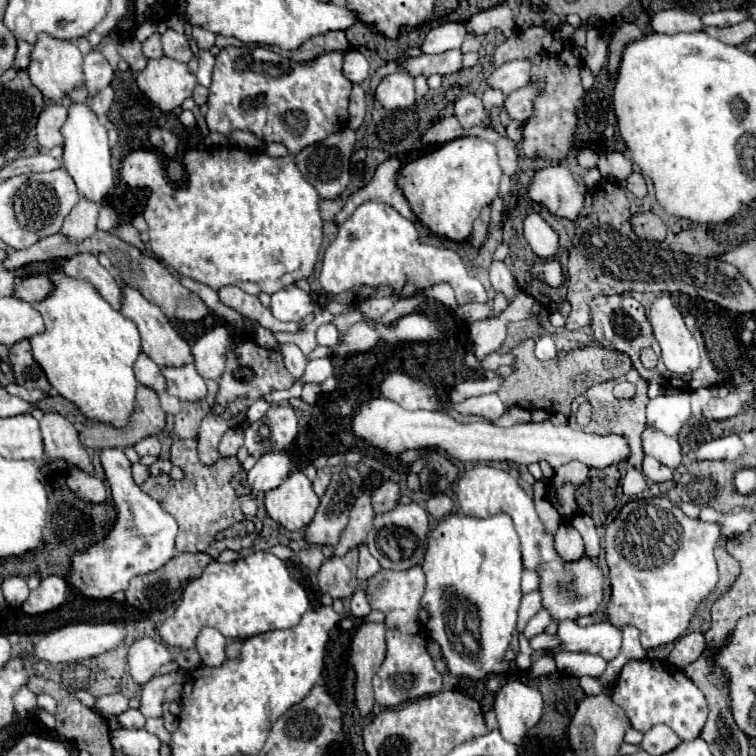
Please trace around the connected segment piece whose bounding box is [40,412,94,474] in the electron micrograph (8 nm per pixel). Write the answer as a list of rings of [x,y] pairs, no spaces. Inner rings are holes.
[[[52,412],[44,414],[40,420],[40,430],[44,438],[44,450],[48,460],[64,458],[70,466],[78,466],[84,472],[94,472],[88,452],[78,442],[78,432],[70,420]]]

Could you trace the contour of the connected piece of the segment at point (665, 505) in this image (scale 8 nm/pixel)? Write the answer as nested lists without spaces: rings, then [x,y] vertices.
[[[656,496],[656,498],[638,498],[638,500],[632,500],[628,502],[620,512],[618,516],[606,526],[606,534],[604,534],[604,552],[606,552],[606,562],[608,562],[608,568],[610,568],[610,588],[612,588],[612,594],[610,594],[610,600],[606,604],[606,618],[610,624],[614,624],[616,628],[622,628],[622,626],[636,626],[638,632],[640,632],[640,642],[646,650],[650,648],[656,648],[656,646],[664,646],[664,644],[670,644],[670,642],[676,642],[684,632],[686,632],[686,626],[694,614],[694,610],[698,608],[698,604],[716,588],[716,582],[718,582],[718,568],[716,568],[716,560],[714,560],[714,546],[718,544],[718,538],[720,538],[720,526],[718,524],[712,524],[712,522],[702,522],[698,518],[690,518],[686,516],[676,504],[672,504],[666,496]]]

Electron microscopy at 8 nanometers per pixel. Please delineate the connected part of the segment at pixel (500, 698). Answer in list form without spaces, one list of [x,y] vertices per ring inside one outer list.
[[[512,680],[508,684],[504,684],[496,696],[494,696],[494,712],[496,712],[496,720],[498,720],[498,726],[500,726],[500,734],[504,736],[504,740],[512,742],[512,744],[520,744],[524,734],[538,724],[540,716],[542,716],[542,694],[520,682],[520,680]]]

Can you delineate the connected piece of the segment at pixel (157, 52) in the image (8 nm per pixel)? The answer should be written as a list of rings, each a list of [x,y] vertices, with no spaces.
[[[156,32],[154,36],[150,36],[150,38],[142,44],[142,50],[144,50],[144,56],[146,56],[146,58],[162,58],[164,52],[162,52],[162,44],[160,44],[160,34]]]

